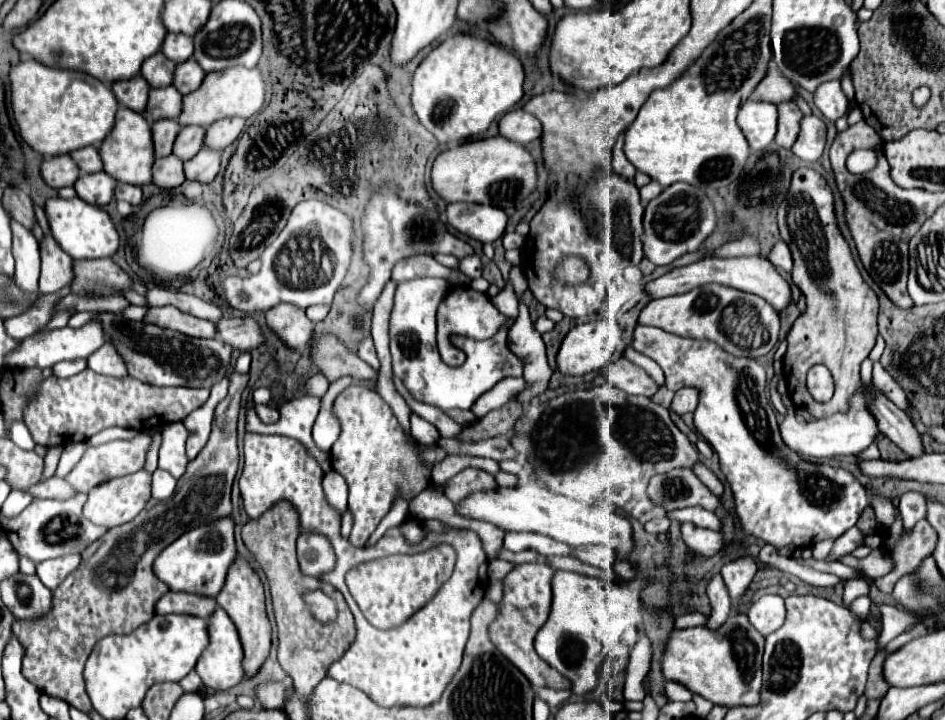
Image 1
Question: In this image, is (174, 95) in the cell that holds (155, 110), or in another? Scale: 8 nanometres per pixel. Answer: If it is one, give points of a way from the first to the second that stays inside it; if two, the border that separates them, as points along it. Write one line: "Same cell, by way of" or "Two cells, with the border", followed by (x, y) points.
Same cell, by way of (166, 108)

